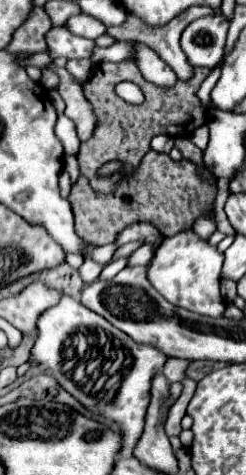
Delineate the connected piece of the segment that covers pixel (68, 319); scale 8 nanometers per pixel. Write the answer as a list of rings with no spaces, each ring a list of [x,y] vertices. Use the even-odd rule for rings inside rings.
[[[62,297],[52,309],[40,315],[36,323],[36,343],[30,351],[30,361],[42,363],[46,371],[60,383],[60,387],[76,397],[86,409],[120,423],[124,433],[124,447],[120,455],[132,455],[132,449],[144,429],[144,415],[146,405],[150,403],[152,379],[156,373],[162,371],[168,355],[164,355],[154,345],[136,343],[104,317],[80,305],[78,299]],[[102,381],[118,381],[118,389],[108,401],[104,399],[104,395],[92,395],[106,393]]]

